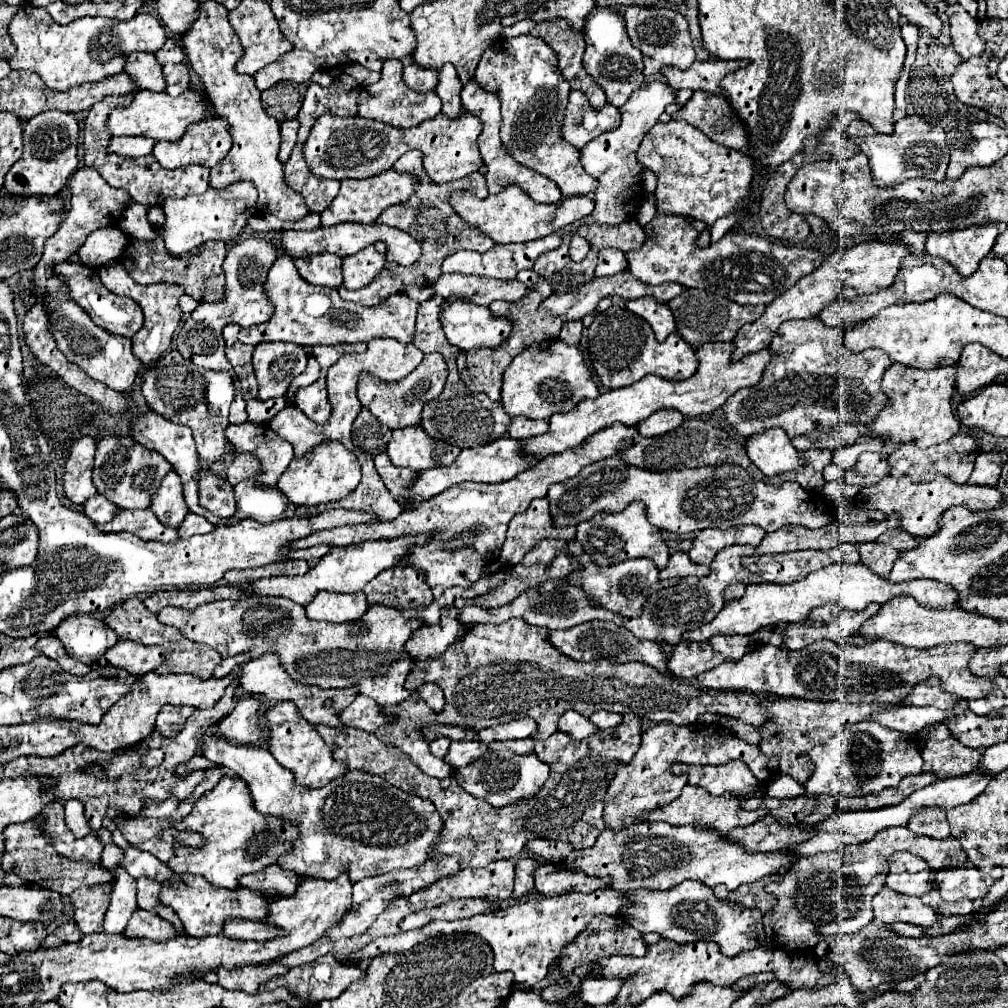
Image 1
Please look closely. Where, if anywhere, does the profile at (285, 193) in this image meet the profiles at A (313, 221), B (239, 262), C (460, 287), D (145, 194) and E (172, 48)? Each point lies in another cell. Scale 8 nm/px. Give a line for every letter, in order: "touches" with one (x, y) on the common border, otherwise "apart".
A: touches (297, 220)
B: apart
C: apart
D: touches (208, 178)
E: touches (183, 49)

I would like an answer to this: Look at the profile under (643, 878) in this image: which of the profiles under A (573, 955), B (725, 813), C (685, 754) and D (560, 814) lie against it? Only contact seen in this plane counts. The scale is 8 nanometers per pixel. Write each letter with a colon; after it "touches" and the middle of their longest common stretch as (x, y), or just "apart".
A: touches (585, 928)
B: touches (684, 825)
C: touches (624, 827)
D: touches (592, 845)

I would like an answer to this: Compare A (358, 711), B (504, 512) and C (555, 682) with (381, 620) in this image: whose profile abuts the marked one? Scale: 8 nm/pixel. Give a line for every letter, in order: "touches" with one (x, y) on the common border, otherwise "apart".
A: touches (371, 698)
B: touches (457, 587)
C: touches (405, 679)

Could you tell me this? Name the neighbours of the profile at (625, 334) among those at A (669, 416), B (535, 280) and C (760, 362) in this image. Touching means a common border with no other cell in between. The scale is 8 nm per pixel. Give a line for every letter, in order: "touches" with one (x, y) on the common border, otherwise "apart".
A: apart
B: apart
C: touches (662, 376)

